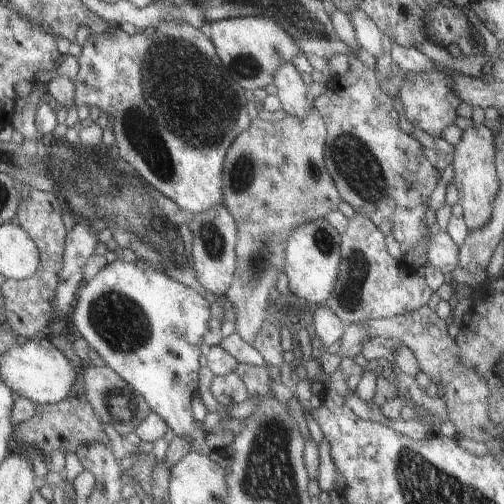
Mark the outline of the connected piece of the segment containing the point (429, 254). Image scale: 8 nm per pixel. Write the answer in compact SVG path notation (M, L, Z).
M439 231L429 236L424 266L432 266L443 274L452 273L459 266L459 247L449 234Z

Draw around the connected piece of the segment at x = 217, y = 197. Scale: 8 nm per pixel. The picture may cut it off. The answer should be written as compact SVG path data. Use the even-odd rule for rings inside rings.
M162 2L164 11L160 16L154 34L134 34L129 36L120 30L109 31L108 33L90 33L86 43L82 46L82 54L78 56L79 70L73 79L75 85L75 104L78 107L79 126L90 122L89 113L93 106L100 108L102 116L112 119L114 124L115 146L120 151L120 157L126 160L138 173L139 176L148 182L156 191L172 200L177 207L192 214L204 213L209 209L223 204L222 193L222 172L225 155L236 136L251 126L251 119L247 110L248 100L245 98L245 91L229 76L225 67L216 55L213 45L207 38L205 30L196 29L189 23L168 19L165 13L165 3Z

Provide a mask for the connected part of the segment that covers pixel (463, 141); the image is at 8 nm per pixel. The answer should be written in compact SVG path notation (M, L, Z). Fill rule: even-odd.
M476 123L462 132L460 142L454 146L454 179L451 184L458 189L458 203L462 205L468 230L481 228L491 216L491 203L500 187L495 170L495 146L493 132L483 124Z

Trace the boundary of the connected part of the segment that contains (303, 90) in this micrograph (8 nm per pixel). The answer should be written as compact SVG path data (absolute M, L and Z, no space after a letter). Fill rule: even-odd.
M292 62L280 64L273 73L273 86L287 114L304 117L314 106L307 100L308 86Z

